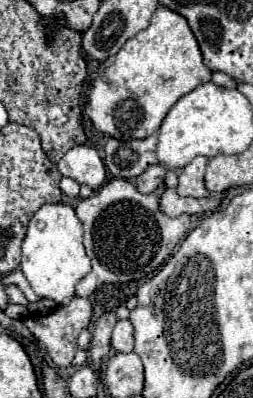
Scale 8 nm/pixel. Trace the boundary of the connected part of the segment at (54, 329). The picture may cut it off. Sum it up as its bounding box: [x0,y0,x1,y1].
[22,295,92,367]

